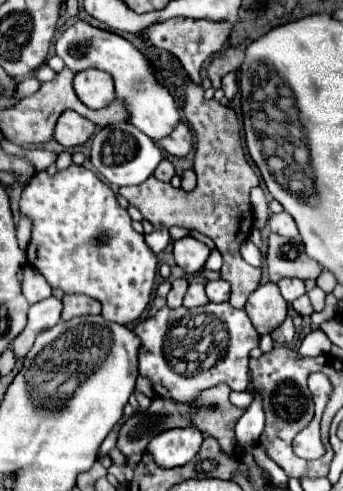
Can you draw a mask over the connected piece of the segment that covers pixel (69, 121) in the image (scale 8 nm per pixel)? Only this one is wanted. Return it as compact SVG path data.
M64 111L56 123L54 139L64 147L76 147L86 143L94 135L96 127L86 117L78 115L76 111Z

